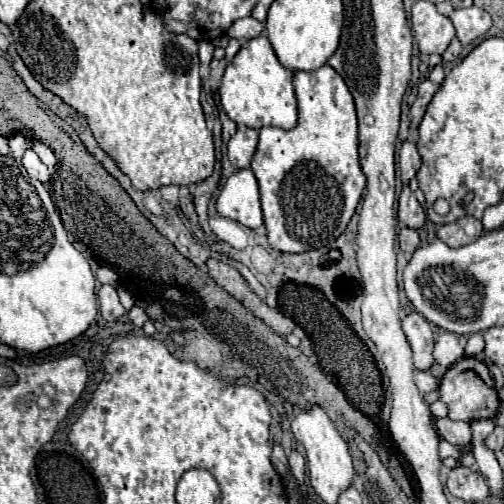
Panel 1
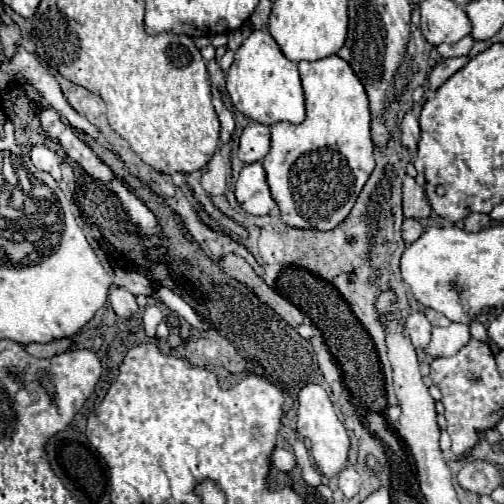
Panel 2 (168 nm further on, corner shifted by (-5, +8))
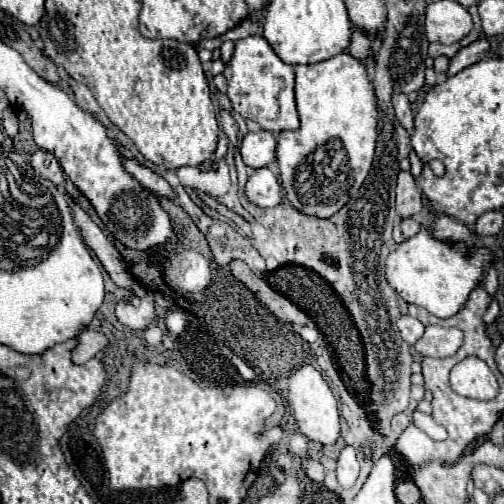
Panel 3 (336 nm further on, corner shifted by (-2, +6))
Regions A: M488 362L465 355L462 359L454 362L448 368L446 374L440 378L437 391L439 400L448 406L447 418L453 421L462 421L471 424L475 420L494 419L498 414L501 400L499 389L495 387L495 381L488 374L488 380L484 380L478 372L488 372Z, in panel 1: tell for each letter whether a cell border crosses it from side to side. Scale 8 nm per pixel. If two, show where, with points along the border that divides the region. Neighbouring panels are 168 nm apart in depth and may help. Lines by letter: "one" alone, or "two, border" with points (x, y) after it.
A: one

